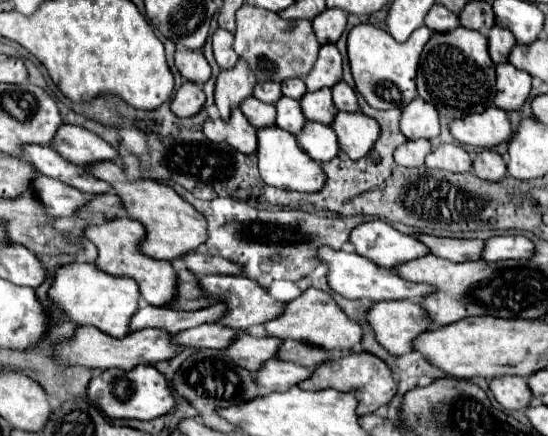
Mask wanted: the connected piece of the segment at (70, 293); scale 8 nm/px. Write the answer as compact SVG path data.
M70 263L60 267L48 295L50 301L78 325L94 325L112 337L130 333L130 319L134 311L138 311L140 301L140 291L134 279L106 275L96 265L88 263Z

